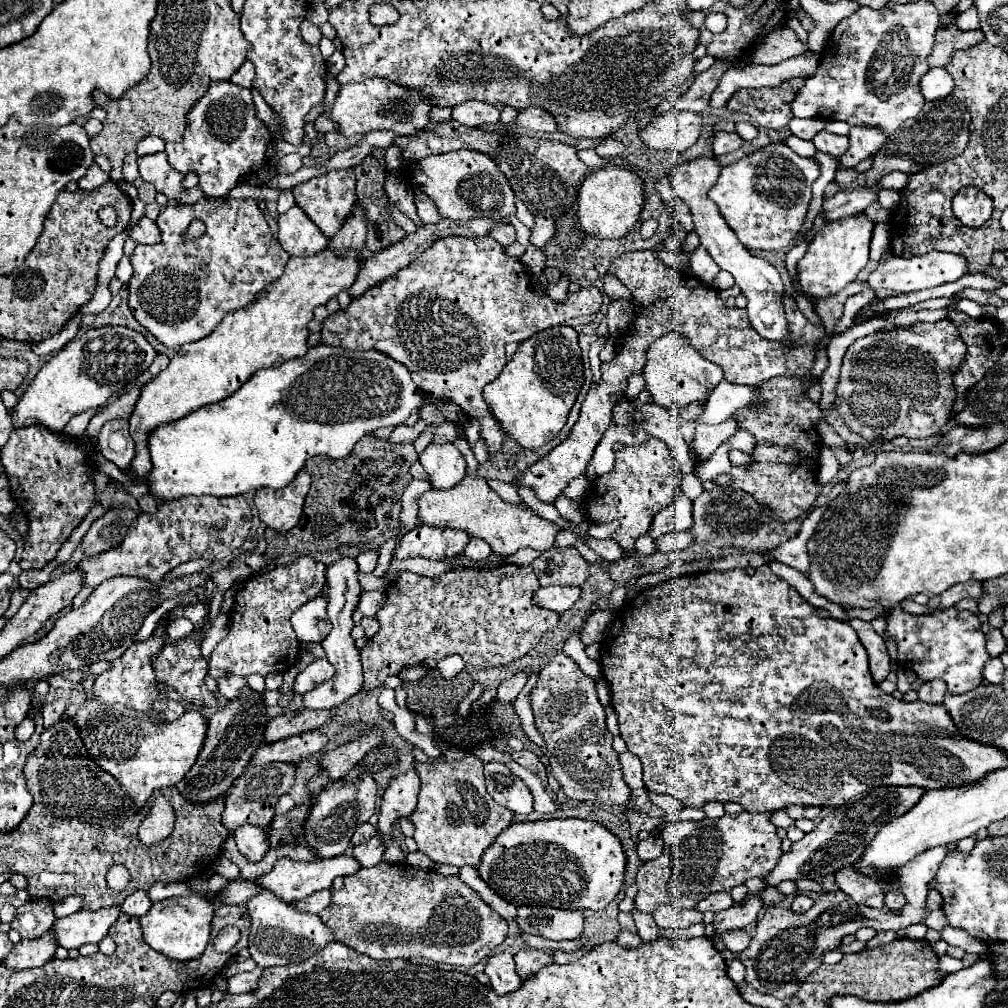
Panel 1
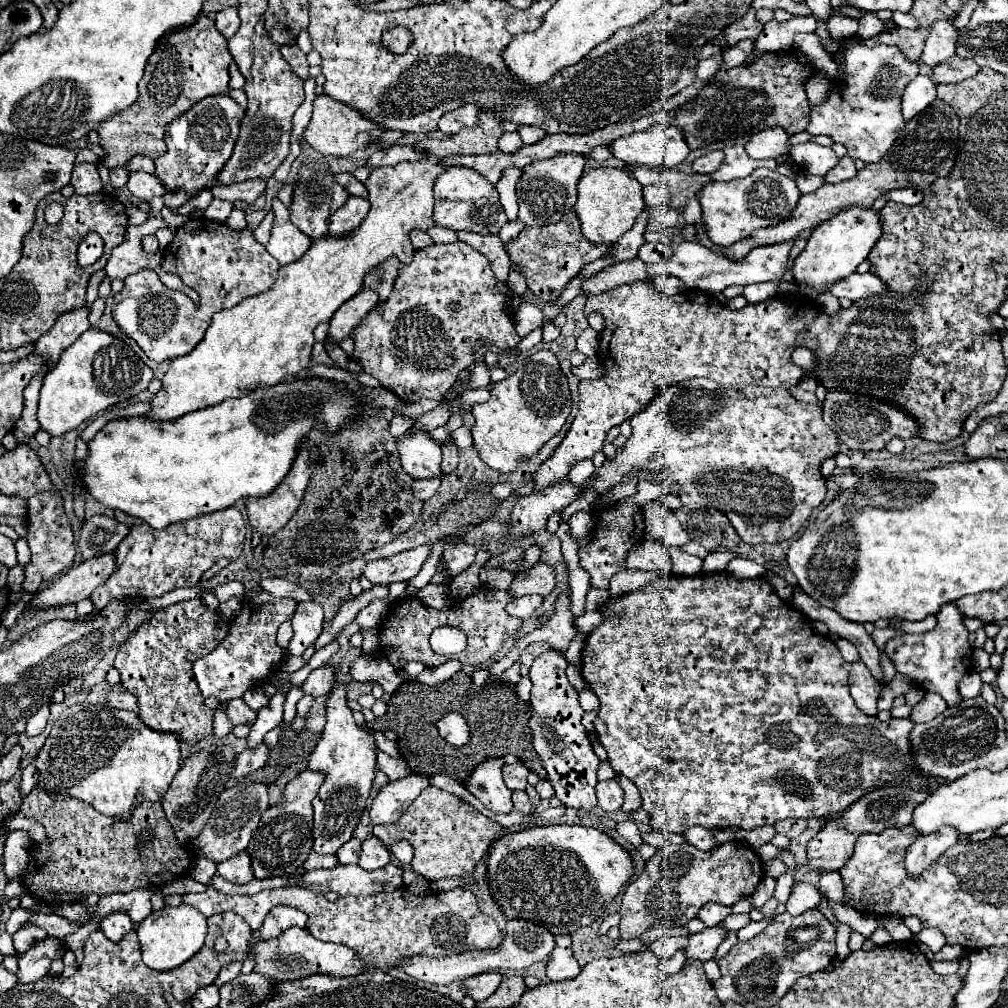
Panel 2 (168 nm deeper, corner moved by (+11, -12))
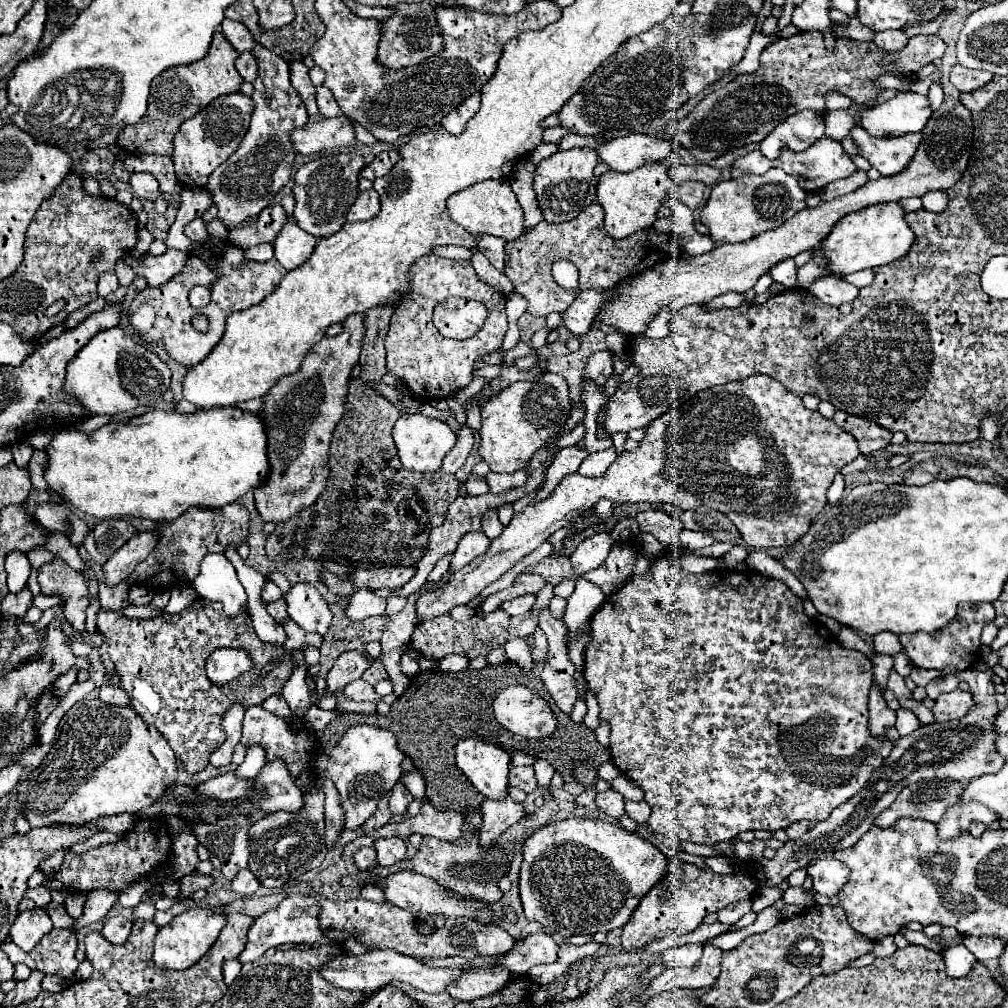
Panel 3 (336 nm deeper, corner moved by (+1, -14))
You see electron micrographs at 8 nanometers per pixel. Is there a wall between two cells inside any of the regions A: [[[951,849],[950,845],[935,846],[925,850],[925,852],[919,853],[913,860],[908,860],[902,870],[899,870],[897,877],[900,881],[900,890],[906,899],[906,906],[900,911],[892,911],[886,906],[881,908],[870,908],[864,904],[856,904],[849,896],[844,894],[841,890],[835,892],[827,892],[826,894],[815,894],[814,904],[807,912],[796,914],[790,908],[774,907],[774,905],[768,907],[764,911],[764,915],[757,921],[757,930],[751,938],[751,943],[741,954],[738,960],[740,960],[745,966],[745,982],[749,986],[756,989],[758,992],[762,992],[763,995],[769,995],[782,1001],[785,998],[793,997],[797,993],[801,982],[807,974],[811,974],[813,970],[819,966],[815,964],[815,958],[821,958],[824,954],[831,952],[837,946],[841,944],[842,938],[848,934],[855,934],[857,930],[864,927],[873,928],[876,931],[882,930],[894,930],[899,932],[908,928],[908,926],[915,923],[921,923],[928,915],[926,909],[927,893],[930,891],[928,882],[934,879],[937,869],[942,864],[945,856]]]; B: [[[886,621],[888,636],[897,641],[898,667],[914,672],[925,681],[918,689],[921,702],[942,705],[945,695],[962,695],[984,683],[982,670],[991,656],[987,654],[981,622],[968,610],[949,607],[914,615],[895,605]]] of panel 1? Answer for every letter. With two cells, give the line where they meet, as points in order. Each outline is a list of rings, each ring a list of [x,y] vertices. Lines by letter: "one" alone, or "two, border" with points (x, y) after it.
A: one
B: two, border (925, 682), (940, 678), (947, 688), (947, 693)

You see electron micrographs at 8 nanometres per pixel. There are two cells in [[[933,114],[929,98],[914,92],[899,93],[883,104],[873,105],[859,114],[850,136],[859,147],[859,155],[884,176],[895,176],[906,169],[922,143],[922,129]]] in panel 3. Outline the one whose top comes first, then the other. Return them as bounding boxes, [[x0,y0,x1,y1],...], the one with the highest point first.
[[854,92,933,138],[850,126,923,177]]

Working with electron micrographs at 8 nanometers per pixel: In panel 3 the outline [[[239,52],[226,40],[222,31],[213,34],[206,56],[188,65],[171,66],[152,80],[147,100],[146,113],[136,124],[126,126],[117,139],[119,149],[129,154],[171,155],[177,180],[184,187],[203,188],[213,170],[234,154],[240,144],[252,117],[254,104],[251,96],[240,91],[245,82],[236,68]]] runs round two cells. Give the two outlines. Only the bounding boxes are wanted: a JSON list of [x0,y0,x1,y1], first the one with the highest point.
[[117,31,245,155],[171,91,253,189]]

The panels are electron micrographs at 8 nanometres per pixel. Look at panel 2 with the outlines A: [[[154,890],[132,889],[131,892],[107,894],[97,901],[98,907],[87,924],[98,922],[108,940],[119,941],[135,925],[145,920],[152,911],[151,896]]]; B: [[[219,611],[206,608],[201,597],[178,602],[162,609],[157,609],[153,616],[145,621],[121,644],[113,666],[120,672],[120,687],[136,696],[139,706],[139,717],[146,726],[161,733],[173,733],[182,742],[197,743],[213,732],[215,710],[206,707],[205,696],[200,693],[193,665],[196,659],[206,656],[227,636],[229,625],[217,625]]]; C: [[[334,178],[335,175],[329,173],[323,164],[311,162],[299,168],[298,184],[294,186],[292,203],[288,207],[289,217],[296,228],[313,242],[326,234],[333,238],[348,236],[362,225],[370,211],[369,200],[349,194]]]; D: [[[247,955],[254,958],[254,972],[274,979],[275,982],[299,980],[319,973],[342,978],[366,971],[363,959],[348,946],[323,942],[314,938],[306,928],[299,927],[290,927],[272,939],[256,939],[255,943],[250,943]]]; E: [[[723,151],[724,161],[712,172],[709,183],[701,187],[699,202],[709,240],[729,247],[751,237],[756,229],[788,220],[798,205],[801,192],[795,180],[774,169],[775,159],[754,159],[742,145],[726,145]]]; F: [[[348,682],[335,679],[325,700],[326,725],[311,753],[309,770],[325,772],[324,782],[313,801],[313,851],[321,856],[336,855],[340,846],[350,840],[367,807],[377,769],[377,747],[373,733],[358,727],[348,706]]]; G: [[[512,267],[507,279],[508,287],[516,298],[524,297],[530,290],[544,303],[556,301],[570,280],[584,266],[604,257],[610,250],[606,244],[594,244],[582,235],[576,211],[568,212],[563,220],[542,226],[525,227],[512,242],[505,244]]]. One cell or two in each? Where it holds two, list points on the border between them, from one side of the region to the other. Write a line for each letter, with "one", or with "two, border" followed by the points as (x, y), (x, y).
A: two, border (101, 921), (108, 913), (122, 911), (135, 924)
B: one
C: two, border (350, 194), (345, 202), (326, 221), (326, 233)
D: one
E: two, border (773, 169), (761, 166), (756, 167), (748, 175), (739, 178), (710, 180)
F: one
G: two, border (512, 267), (515, 267), (521, 273), (529, 289)

